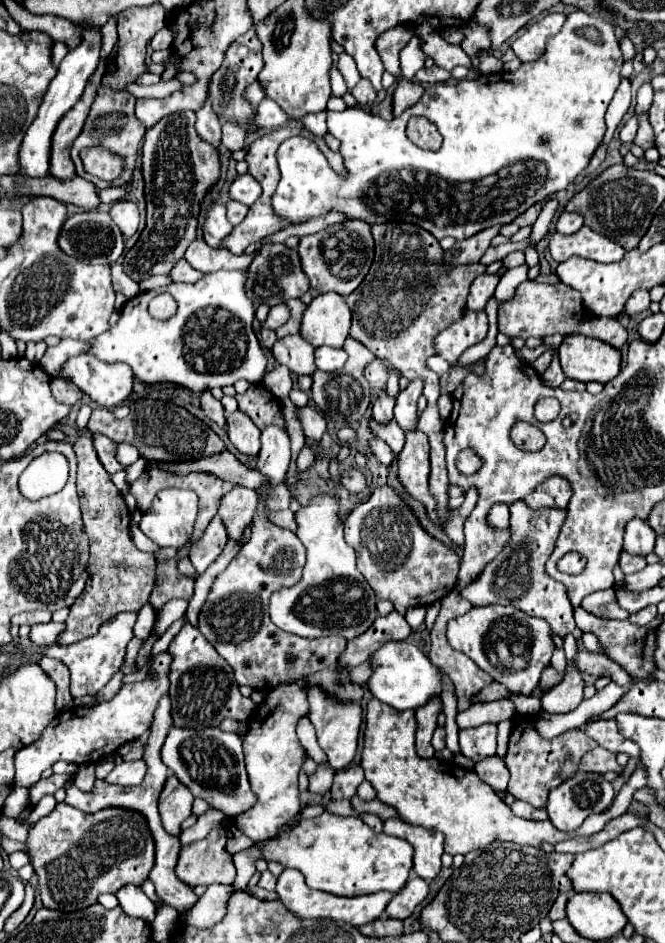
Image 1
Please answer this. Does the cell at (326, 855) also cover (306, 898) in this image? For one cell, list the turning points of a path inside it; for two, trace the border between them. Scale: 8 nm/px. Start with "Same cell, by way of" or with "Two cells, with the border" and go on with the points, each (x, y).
Two cells, with the border (285, 868), (299, 870), (303, 874), (309, 888), (334, 894), (336, 897), (354, 898), (380, 891), (394, 893)

